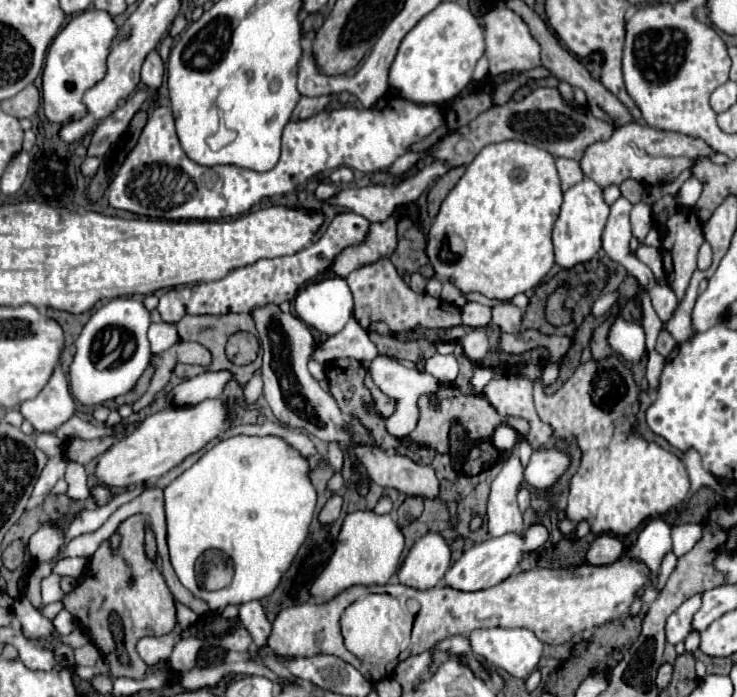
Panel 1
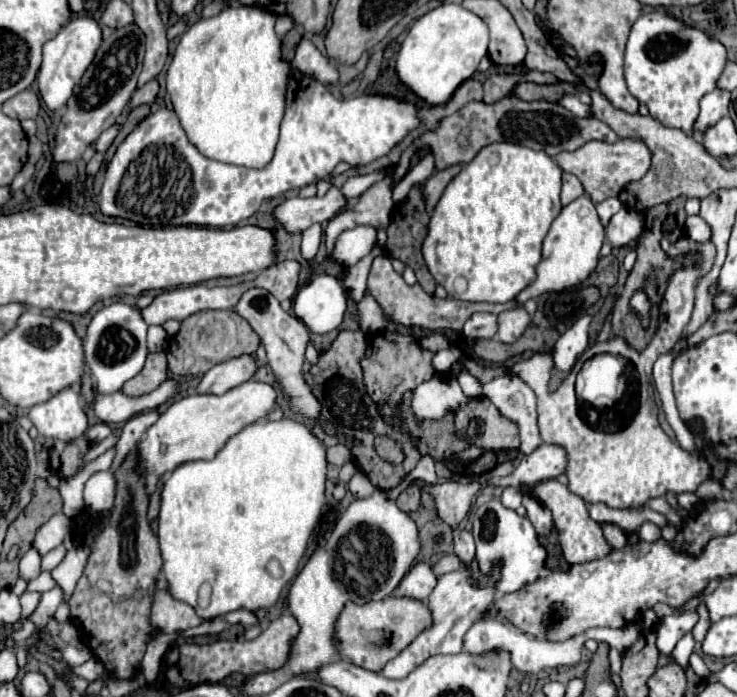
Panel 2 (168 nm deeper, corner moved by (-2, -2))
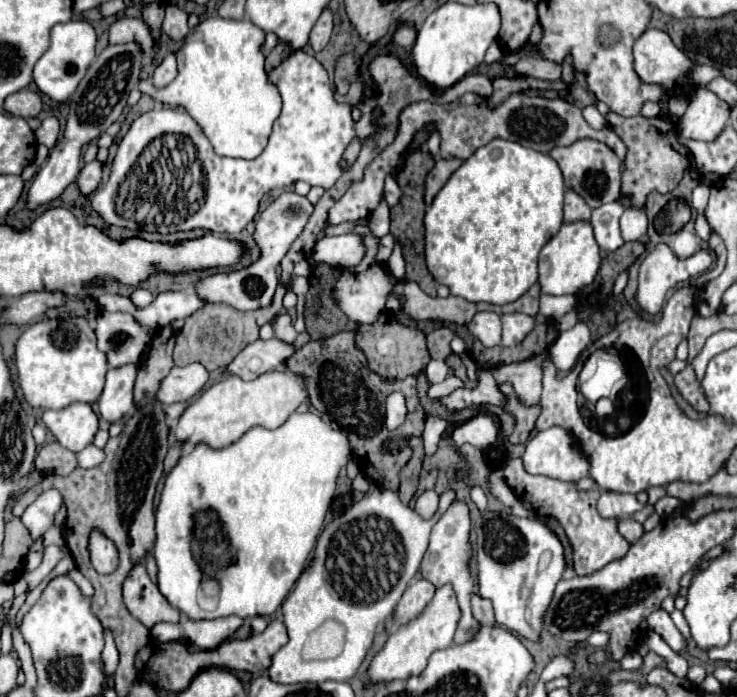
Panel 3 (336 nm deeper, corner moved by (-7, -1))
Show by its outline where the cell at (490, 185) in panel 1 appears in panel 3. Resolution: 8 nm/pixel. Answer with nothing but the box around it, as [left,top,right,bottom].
[424,139,564,305]

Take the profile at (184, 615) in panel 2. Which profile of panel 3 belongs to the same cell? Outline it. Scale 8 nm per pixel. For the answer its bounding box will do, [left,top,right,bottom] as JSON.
[122,563,180,629]

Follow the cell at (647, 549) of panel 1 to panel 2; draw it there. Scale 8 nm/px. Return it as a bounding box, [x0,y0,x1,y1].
[639,522,661,542]

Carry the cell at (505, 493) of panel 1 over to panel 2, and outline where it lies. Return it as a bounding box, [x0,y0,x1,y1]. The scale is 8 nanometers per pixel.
[471,500,547,594]

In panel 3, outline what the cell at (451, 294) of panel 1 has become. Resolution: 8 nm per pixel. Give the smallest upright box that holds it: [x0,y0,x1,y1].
[538,221,600,295]

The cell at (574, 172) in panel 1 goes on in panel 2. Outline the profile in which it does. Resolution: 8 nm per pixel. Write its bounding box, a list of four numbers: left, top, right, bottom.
[561,172,583,206]

